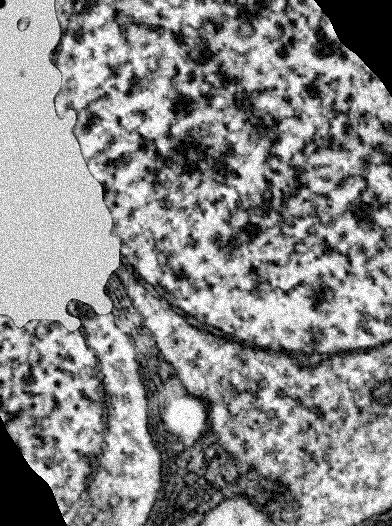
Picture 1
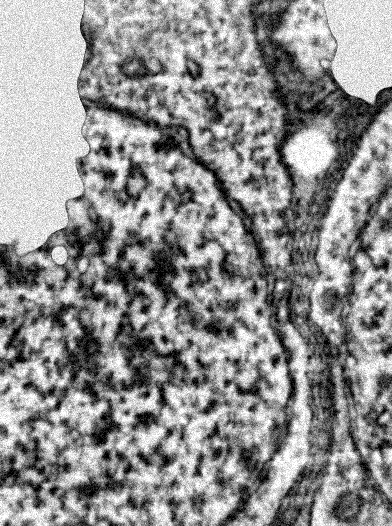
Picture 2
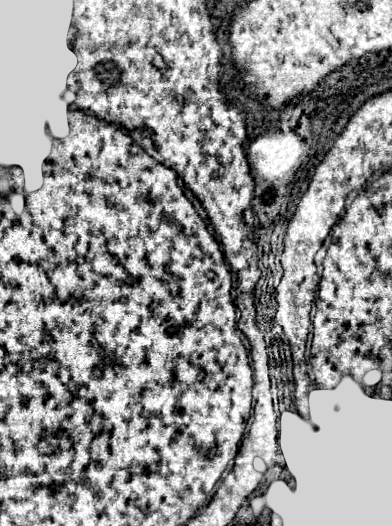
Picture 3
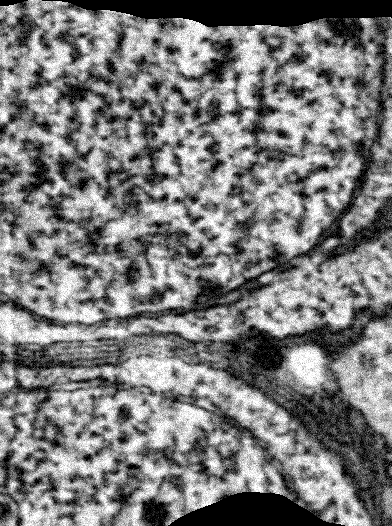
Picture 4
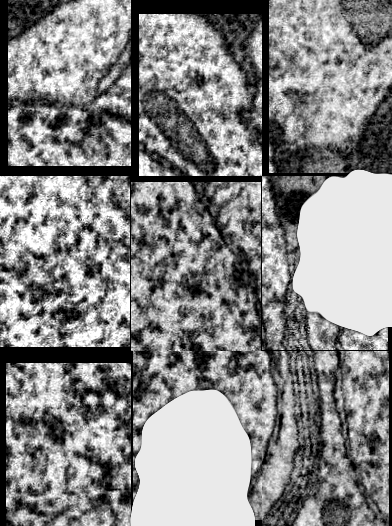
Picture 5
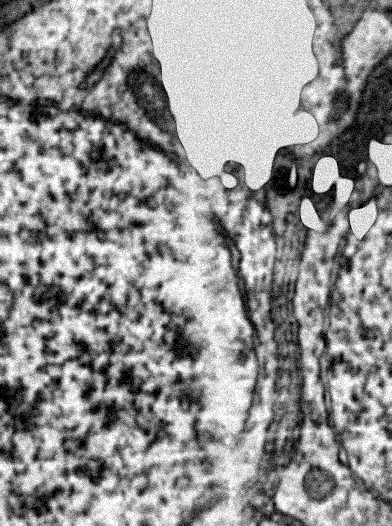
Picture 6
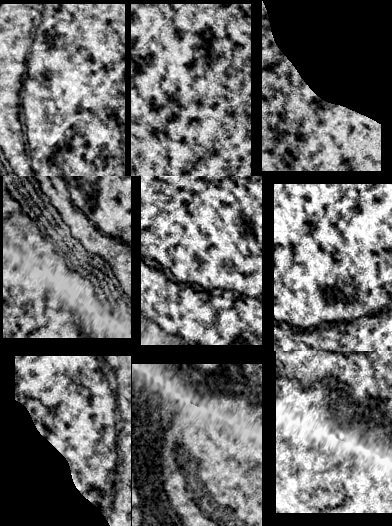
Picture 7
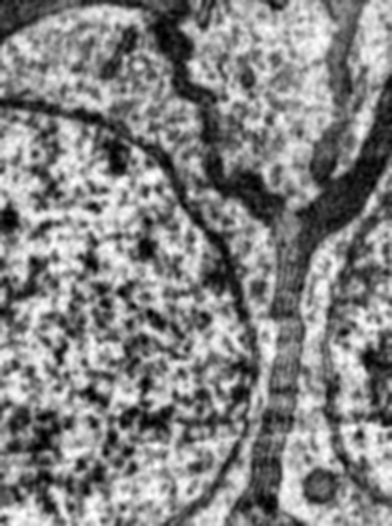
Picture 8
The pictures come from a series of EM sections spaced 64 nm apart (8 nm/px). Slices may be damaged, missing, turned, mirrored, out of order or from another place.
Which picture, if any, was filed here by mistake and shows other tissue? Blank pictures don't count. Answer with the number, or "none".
none

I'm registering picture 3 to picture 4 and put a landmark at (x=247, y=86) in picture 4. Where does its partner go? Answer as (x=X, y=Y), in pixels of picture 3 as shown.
(x=2, y=237)

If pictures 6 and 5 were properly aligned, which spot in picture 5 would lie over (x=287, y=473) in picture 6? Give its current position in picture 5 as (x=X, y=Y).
(x=304, y=501)

